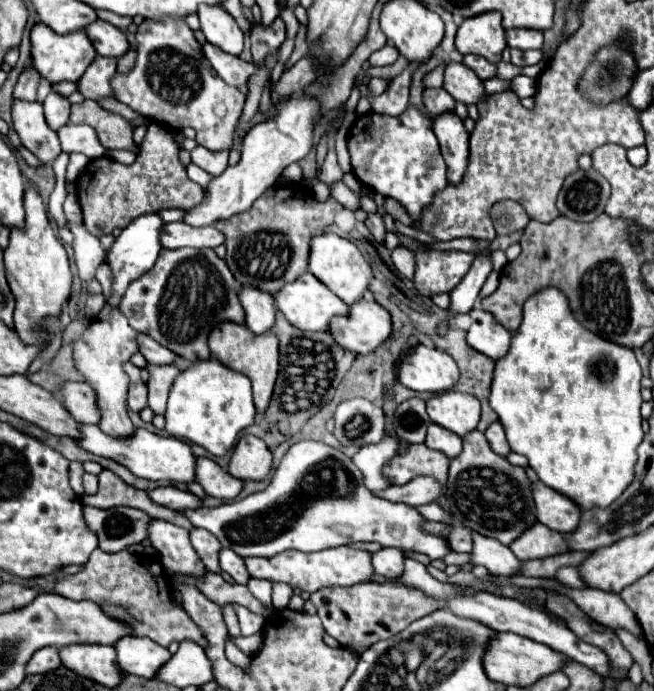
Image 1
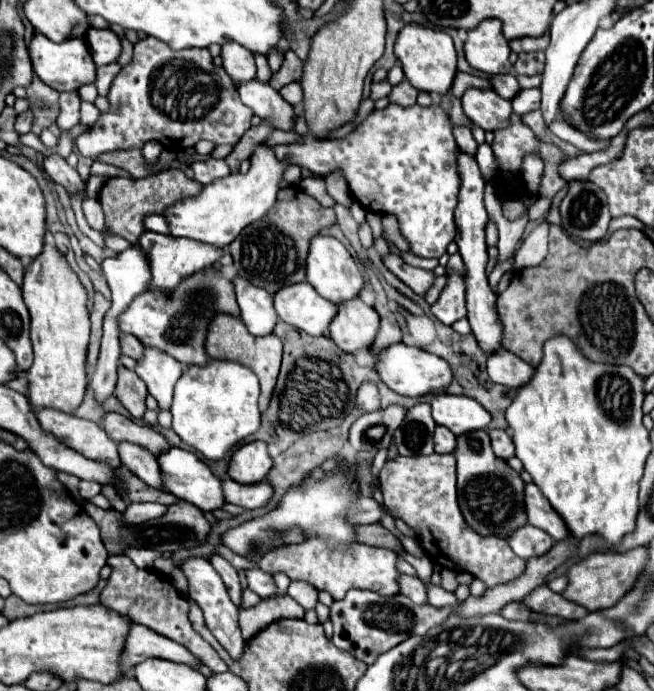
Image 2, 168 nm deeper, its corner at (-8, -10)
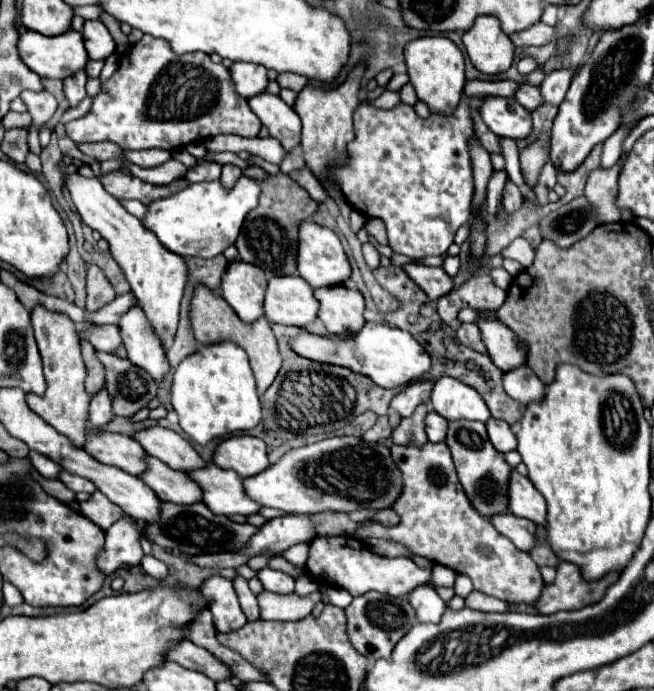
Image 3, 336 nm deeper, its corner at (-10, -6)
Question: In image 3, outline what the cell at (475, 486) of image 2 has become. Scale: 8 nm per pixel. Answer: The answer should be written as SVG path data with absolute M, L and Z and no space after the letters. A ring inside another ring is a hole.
M452 421L448 425L448 437L446 437L446 445L450 447L456 471L458 471L458 479L472 503L472 507L492 519L494 515L500 513L508 513L508 505L510 505L510 497L508 497L508 481L510 481L510 465L504 459L504 453L498 453L486 433L486 425L480 421Z

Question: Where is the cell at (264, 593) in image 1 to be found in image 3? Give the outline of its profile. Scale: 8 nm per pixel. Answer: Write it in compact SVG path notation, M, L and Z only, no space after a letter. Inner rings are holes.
M298 543L298 545L290 547L288 551L282 553L282 557L288 563L292 563L294 567L302 567L306 563L306 559L308 559L308 543Z

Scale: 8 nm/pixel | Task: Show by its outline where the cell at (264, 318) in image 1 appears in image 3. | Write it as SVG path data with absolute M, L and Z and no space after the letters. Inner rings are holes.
M232 261L222 275L222 297L238 313L244 323L254 323L264 317L262 303L266 293L266 275L260 267Z

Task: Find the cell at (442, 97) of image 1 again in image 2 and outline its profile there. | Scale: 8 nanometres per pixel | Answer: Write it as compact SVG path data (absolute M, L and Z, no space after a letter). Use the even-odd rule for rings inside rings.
M454 127L454 137L456 137L456 143L460 147L462 153L468 153L468 155L476 155L476 149L478 149L478 143L474 141L472 137L472 131L468 127Z

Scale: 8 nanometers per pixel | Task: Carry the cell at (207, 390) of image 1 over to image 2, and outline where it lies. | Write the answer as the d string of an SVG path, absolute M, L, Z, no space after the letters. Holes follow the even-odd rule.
M210 359L206 365L190 365L174 387L172 429L186 445L192 445L206 459L222 459L226 451L260 427L258 411L260 385L256 375L242 363Z

